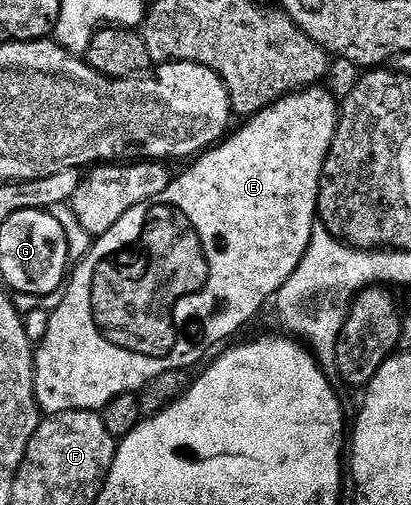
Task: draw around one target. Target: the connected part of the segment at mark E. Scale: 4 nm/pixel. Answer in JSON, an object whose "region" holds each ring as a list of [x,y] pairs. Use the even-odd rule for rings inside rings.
{"region":[[[311,86],[301,92],[294,92],[283,100],[277,100],[275,104],[269,104],[263,112],[249,117],[239,132],[231,131],[221,142],[201,153],[183,176],[175,175],[164,194],[156,194],[145,211],[143,206],[132,206],[132,210],[128,210],[128,214],[124,214],[124,218],[120,218],[112,230],[93,241],[90,252],[73,269],[61,293],[63,296],[58,309],[50,312],[47,336],[37,345],[34,354],[34,385],[38,407],[43,413],[55,416],[71,410],[101,410],[108,402],[112,402],[112,398],[122,396],[125,392],[137,393],[148,382],[152,382],[152,378],[160,378],[160,374],[168,370],[193,369],[193,364],[200,363],[221,340],[236,335],[266,303],[269,305],[275,299],[308,250],[318,220],[318,191],[322,171],[332,146],[332,138],[338,129],[340,115],[339,101],[334,101],[333,94],[322,87],[326,86]]]}

